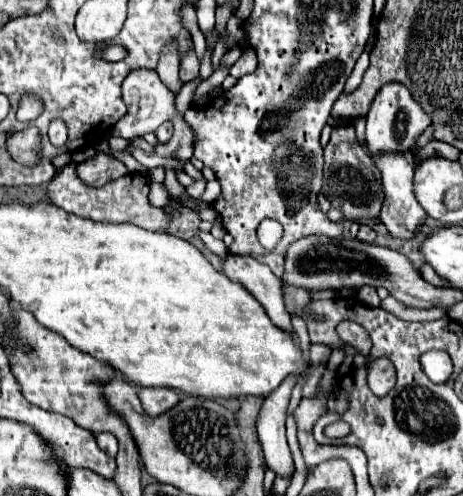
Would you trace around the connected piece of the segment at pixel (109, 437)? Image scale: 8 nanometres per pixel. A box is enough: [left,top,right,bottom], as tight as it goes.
[97,432,117,456]

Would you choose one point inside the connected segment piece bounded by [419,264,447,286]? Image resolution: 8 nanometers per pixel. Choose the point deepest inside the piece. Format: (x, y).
(426, 271)

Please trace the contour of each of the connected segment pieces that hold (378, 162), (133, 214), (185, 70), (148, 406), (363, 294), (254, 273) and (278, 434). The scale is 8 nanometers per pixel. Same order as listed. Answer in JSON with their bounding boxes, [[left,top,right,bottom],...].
[[371,152,425,238],[47,162,171,232],[179,46,199,82],[139,388,179,416],[357,286,381,306],[223,254,293,334],[257,374,299,480]]

